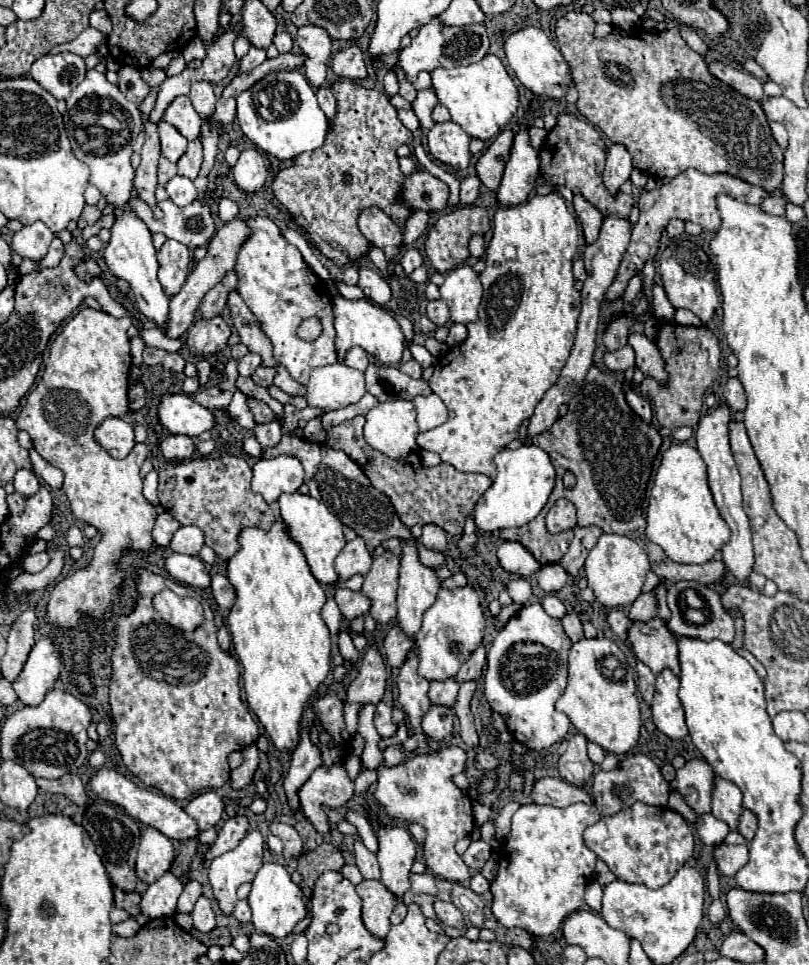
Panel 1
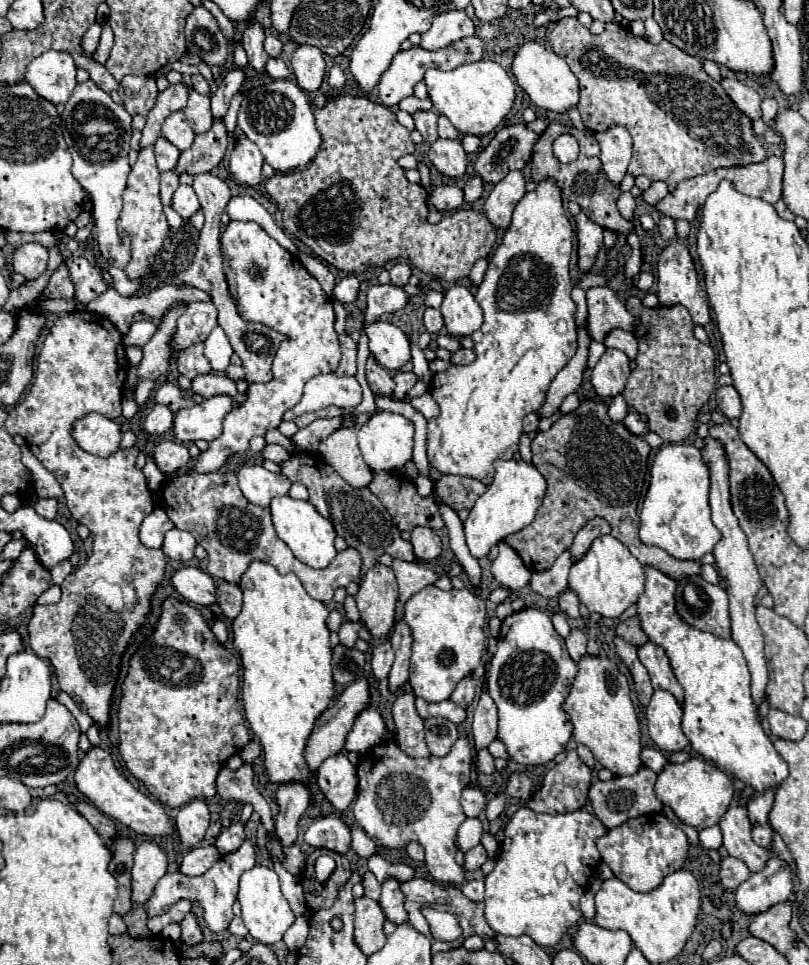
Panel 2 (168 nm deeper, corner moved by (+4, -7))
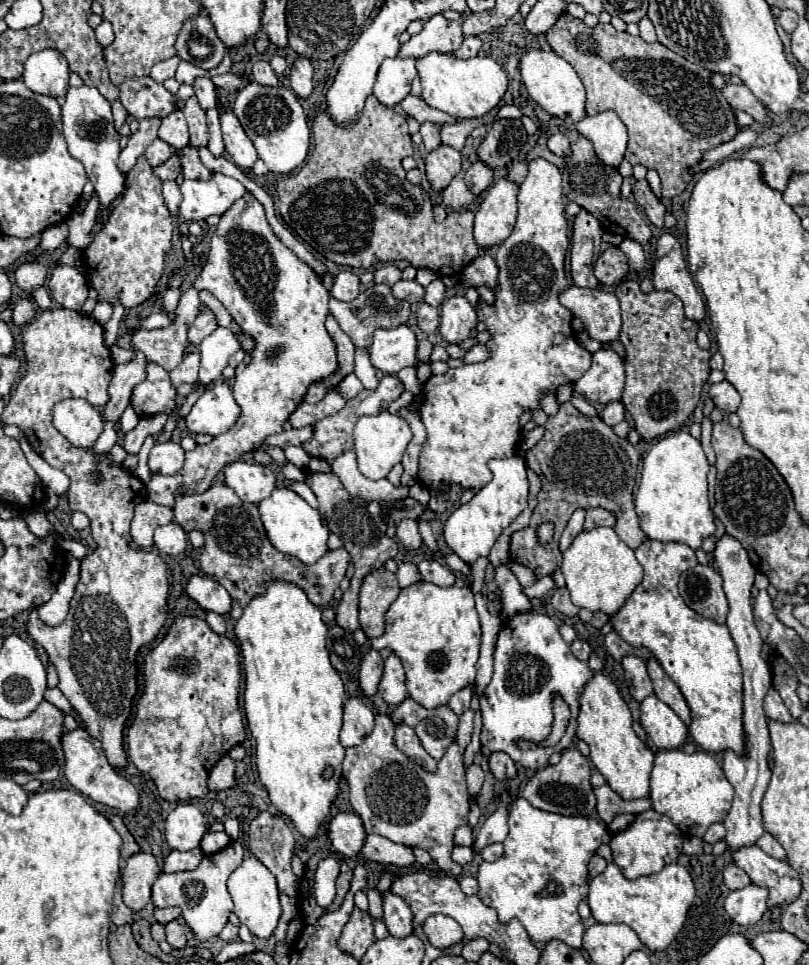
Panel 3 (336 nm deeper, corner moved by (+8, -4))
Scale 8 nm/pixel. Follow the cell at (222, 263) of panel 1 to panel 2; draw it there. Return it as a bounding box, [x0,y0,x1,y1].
[123,304,185,396]

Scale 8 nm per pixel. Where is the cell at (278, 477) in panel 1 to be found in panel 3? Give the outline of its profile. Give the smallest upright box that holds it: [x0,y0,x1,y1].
[225,461,277,503]

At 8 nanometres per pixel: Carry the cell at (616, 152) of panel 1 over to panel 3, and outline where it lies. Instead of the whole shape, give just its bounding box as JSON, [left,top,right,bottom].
[575,111,627,167]

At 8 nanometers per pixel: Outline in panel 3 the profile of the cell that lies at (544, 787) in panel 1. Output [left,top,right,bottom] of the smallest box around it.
[489,753,517,781]

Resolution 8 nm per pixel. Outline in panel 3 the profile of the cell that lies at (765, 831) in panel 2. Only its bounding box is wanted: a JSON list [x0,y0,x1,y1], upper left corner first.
[757,833,785,859]

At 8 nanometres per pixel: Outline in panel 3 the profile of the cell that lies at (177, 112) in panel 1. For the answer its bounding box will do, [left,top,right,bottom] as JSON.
[159,109,189,149]

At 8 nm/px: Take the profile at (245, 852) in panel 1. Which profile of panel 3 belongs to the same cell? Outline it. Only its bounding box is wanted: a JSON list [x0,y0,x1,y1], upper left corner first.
[151,841,245,941]

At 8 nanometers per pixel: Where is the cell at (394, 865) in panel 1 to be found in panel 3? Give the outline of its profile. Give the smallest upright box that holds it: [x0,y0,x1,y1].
[383,891,413,937]

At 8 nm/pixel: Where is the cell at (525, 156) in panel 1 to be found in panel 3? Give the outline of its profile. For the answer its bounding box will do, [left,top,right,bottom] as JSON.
[475,177,519,247]

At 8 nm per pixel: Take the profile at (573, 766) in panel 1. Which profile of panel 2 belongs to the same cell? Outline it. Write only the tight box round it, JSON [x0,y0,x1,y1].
[527,750,591,814]

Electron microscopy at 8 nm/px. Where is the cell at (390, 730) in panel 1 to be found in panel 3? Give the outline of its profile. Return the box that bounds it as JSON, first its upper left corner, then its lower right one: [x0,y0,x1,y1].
[341,697,373,747]

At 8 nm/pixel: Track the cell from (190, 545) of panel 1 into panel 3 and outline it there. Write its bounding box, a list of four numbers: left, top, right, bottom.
[155,523,187,555]

